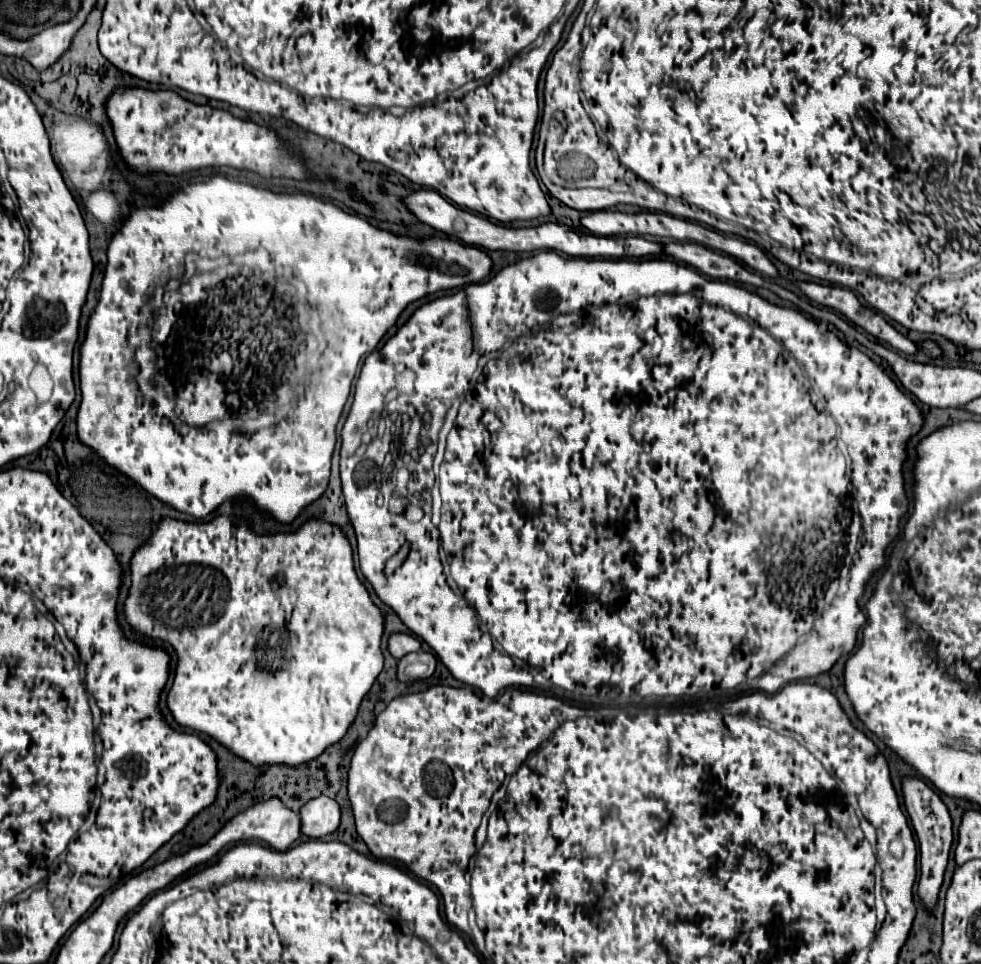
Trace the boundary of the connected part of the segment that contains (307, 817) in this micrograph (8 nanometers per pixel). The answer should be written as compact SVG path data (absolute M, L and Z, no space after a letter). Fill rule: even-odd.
M328 796L312 798L300 808L302 834L310 838L322 838L326 834L332 834L338 828L338 824L340 824L340 806Z

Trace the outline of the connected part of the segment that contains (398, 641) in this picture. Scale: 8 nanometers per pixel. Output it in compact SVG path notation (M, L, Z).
M396 632L396 634L390 634L388 638L388 652L398 660L410 652L416 652L420 650L420 642L410 636L410 634L402 634L402 632Z

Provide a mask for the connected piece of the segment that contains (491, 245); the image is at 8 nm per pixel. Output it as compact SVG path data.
M418 190L402 198L406 208L424 224L432 226L438 232L454 236L462 240L466 246L476 246L484 250L506 250L506 252L532 252L532 250L558 250L572 258L644 258L644 256L660 256L662 244L644 240L642 236L594 236L584 230L572 230L564 224L546 222L536 228L508 228L500 224L492 224L490 220L470 214L446 198L442 198L436 190Z

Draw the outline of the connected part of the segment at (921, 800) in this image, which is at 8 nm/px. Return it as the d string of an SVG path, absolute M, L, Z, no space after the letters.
M904 776L902 778L902 794L904 794L906 812L908 812L910 820L912 820L912 828L916 832L918 844L920 844L918 896L920 896L922 906L928 912L934 912L936 902L938 902L938 894L940 894L940 886L942 886L942 878L944 878L944 870L946 870L946 864L948 864L950 844L952 844L952 820L950 820L948 808L942 802L942 798L938 796L938 792L932 790L922 778Z

